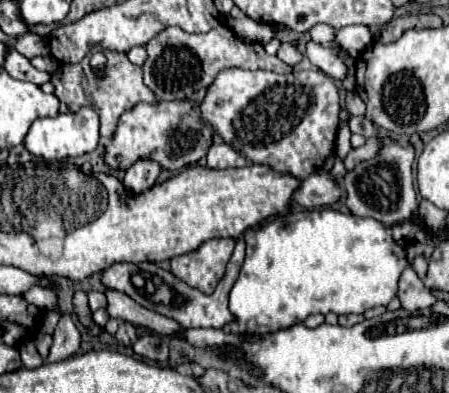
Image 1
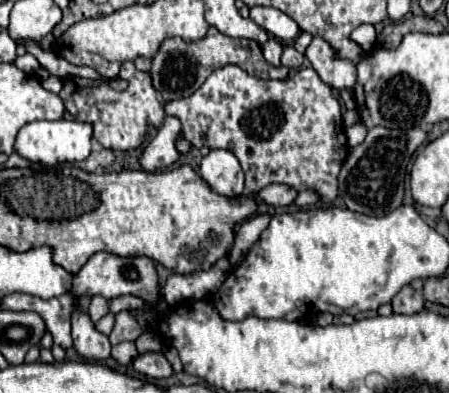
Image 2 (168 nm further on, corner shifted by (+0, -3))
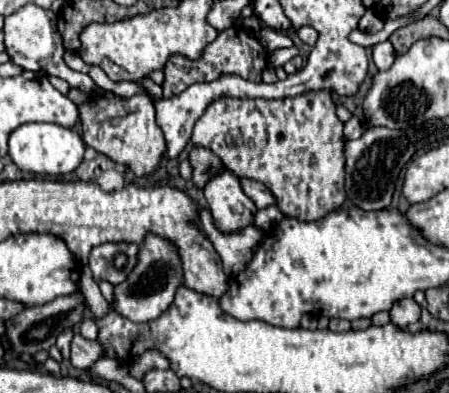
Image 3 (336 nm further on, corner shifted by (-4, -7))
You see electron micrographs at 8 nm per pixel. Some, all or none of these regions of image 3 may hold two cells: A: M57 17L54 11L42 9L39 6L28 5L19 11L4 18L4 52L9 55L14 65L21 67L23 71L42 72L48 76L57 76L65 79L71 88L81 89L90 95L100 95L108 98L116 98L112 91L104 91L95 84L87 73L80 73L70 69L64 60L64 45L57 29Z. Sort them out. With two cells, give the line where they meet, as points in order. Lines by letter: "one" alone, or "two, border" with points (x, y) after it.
A: one

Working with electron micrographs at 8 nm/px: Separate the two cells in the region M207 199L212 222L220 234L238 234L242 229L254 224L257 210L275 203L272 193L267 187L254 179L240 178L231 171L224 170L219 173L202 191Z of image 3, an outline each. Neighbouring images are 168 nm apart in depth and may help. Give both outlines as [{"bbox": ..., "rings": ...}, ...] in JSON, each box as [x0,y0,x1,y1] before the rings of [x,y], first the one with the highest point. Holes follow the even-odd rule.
[{"bbox":[202,170,257,234],"rings":[[[224,170],[202,192],[220,234],[238,234],[254,224],[257,207],[241,189],[240,177],[235,173]]]},{"bbox":[240,178,275,210],"rings":[[[240,178],[240,187],[249,199],[255,203],[257,210],[263,209],[275,203],[275,198],[272,198],[272,193],[267,187],[254,179]]]}]

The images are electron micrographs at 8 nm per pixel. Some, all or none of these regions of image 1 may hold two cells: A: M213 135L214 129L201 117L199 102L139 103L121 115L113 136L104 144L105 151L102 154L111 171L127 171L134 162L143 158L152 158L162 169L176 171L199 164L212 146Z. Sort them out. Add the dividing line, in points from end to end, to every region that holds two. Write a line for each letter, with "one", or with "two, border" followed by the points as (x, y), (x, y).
A: one

